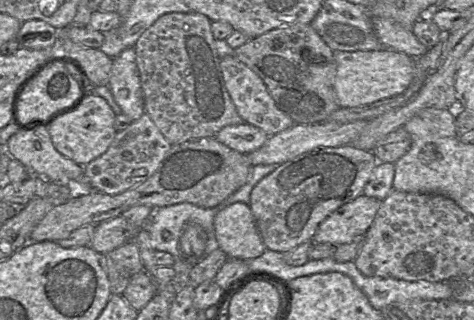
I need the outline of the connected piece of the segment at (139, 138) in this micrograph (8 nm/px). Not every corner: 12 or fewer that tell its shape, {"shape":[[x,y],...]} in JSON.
{"shape":[[147,113],[84,166],[91,189],[120,194],[151,177],[171,144]]}

